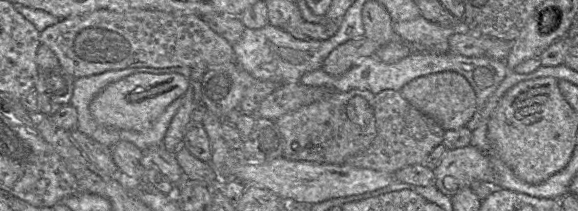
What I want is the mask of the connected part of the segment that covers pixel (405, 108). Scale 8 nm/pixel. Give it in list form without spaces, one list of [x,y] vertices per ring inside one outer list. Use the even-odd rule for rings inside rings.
[[[396,90],[375,94],[375,121],[377,135],[364,151],[349,157],[344,164],[394,174],[414,164],[421,164],[430,152],[442,143],[445,130],[431,117],[412,106]]]

